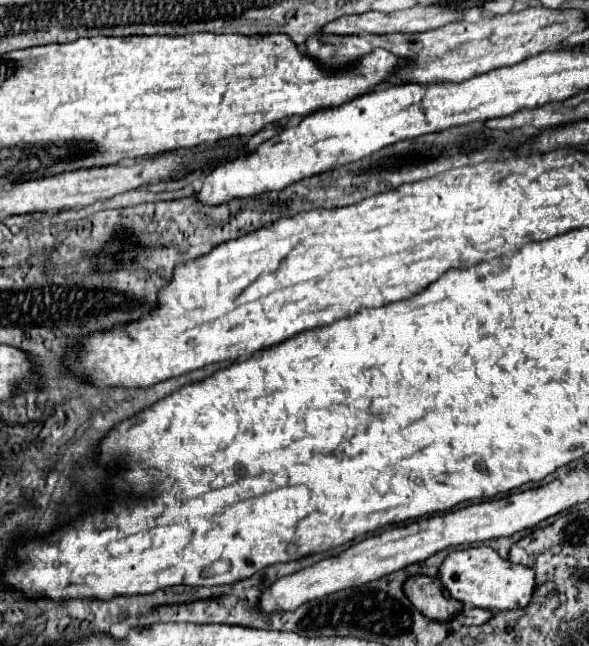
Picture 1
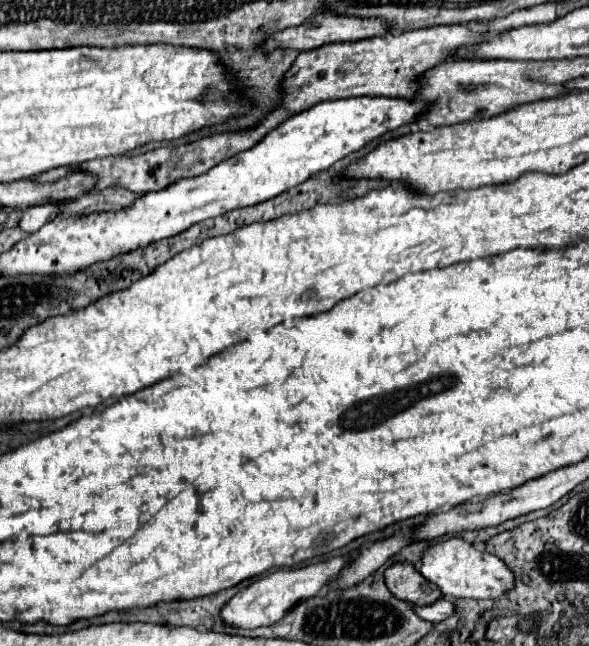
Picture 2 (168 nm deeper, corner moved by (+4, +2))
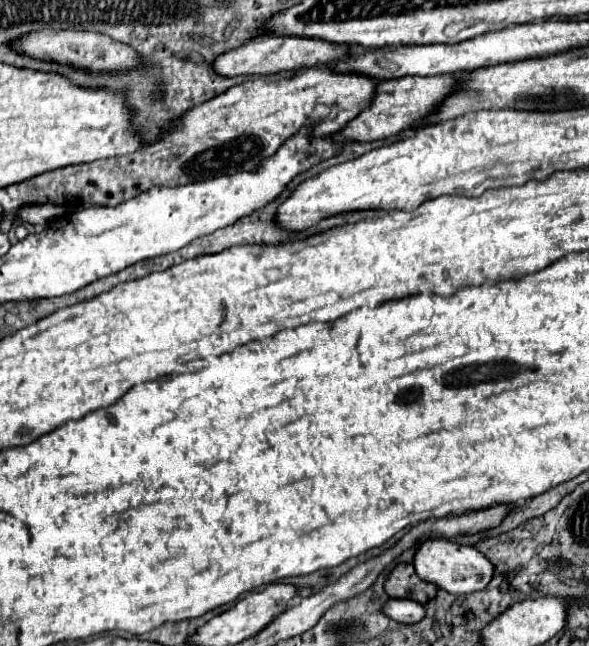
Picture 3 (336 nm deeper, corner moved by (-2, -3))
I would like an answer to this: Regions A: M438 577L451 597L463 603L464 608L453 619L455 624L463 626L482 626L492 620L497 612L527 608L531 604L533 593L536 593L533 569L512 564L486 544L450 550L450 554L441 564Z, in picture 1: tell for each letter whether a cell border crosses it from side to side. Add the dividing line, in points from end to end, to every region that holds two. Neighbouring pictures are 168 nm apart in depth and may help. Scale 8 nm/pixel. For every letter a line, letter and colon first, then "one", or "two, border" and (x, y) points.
A: two, border (464, 607), (483, 607), (496, 612)

